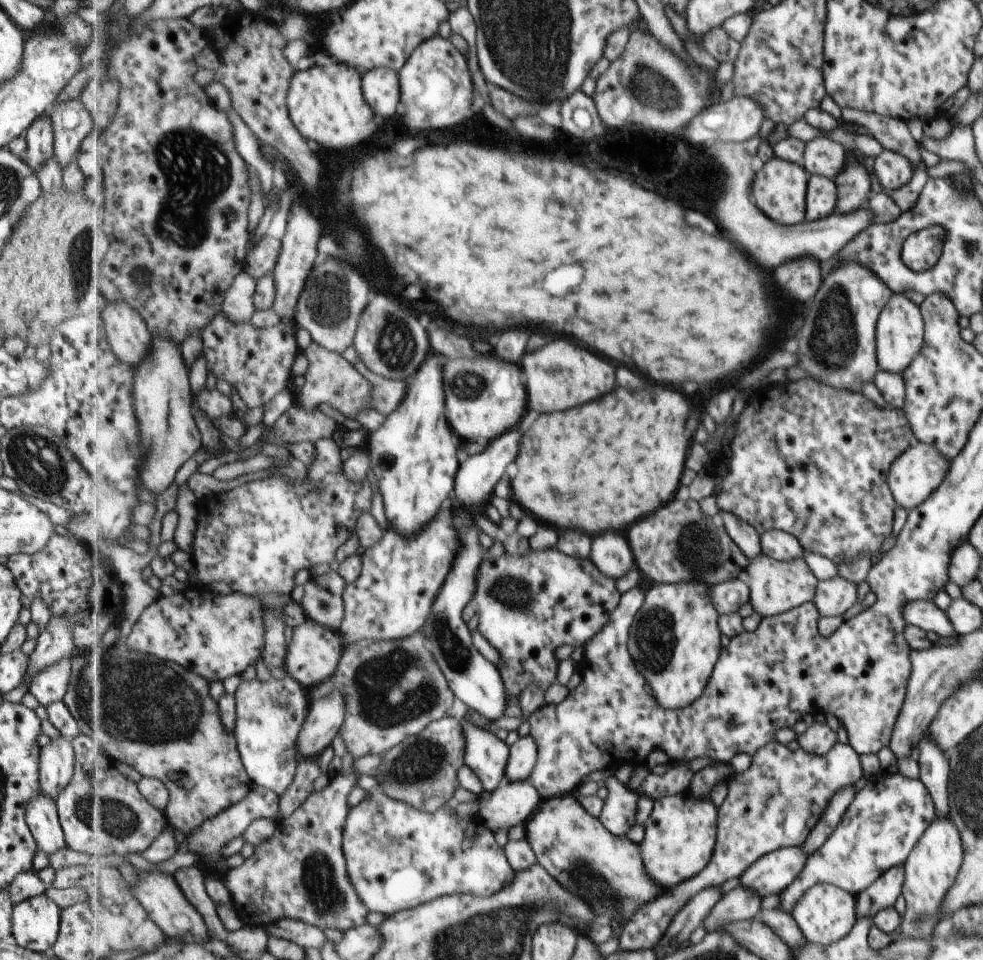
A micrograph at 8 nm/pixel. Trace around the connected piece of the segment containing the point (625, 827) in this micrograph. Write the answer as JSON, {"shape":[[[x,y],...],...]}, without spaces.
{"shape":[[[613,775],[605,780],[608,796],[599,818],[614,835],[623,836],[637,824],[637,804],[641,793],[629,784],[623,784]]]}

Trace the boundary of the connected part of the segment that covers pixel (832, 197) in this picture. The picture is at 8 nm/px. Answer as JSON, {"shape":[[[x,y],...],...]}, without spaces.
{"shape":[[[811,175],[805,196],[805,220],[825,218],[834,212],[837,198],[835,183],[821,175]]]}

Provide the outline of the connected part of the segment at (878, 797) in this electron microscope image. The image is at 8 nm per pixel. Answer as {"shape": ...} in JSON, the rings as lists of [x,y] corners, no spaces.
{"shape":[[[880,770],[877,774],[867,778],[866,786],[854,794],[851,806],[848,807],[840,824],[834,828],[834,832],[830,834],[828,840],[817,852],[806,856],[805,868],[789,886],[778,894],[780,901],[777,910],[791,914],[796,903],[802,898],[802,894],[819,883],[835,885],[851,894],[861,893],[862,890],[877,881],[883,873],[904,862],[934,818],[933,799],[919,779],[912,780],[899,773],[883,773]]]}

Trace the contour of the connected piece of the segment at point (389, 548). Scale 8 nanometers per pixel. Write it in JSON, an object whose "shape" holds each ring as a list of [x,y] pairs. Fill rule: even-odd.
{"shape":[[[442,509],[436,519],[413,538],[415,539],[402,537],[395,531],[386,529],[381,542],[375,543],[361,555],[361,576],[354,583],[348,584],[344,592],[346,613],[339,632],[348,644],[365,640],[399,641],[413,637],[426,624],[459,550],[459,535],[451,510]]]}

